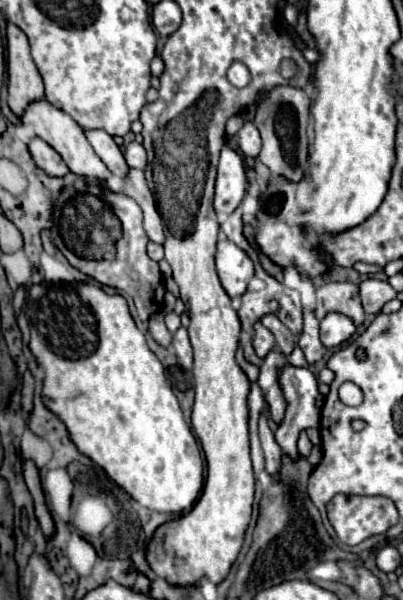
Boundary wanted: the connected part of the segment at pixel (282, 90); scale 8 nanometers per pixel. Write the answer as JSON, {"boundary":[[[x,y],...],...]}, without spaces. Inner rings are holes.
{"boundary":[[[279,86],[257,106],[255,126],[263,138],[263,150],[259,160],[271,170],[273,176],[281,176],[289,182],[301,182],[309,168],[309,126],[311,126],[311,100],[301,88]]]}

